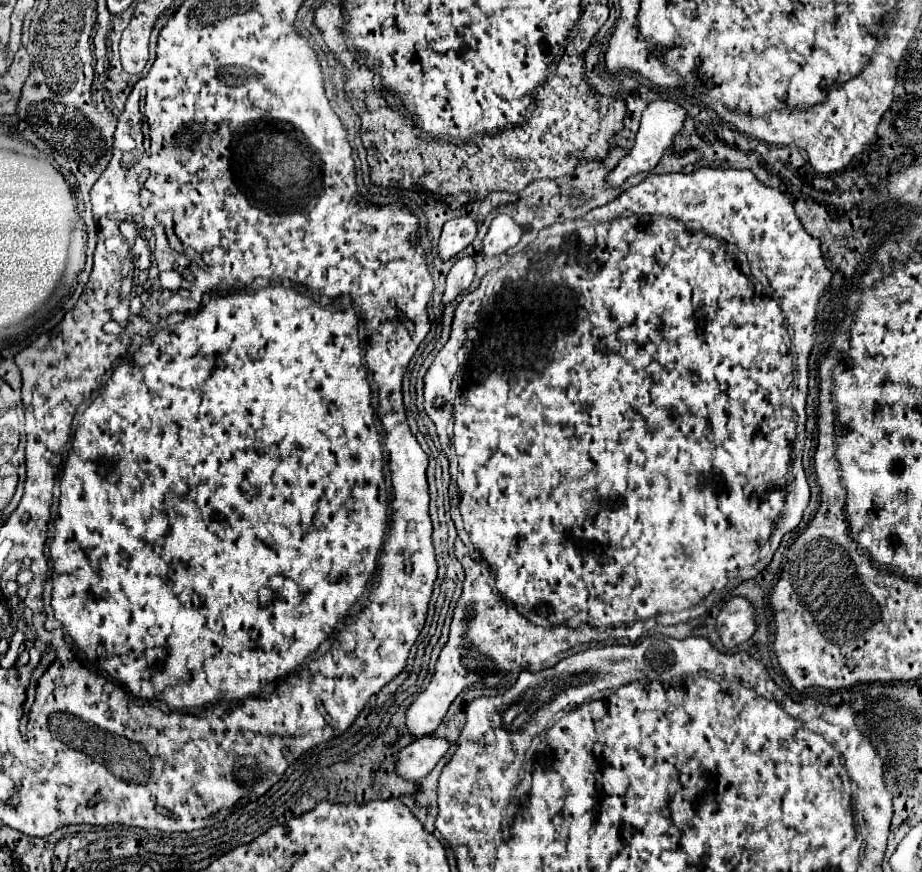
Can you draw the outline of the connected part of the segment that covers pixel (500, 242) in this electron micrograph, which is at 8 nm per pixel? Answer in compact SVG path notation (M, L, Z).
M497 214L489 226L489 232L483 240L483 254L499 256L507 248L515 246L521 238L521 226L507 214Z

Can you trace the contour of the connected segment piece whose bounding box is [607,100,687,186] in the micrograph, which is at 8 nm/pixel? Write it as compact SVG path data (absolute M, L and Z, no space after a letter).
M671 100L651 102L651 104L645 108L645 112L643 112L641 128L639 128L639 132L637 132L635 146L631 148L631 152L629 152L625 158L621 158L621 162L617 164L617 168L607 176L607 184L609 184L609 186L621 186L621 184L625 182L625 178L629 178L629 176L633 176L633 174L651 172L651 170L659 164L659 160L661 160L665 148L673 142L673 136L679 134L679 130L681 130L681 126L683 126L685 118L687 118L685 108L679 106L679 104L675 104L675 102L671 102Z

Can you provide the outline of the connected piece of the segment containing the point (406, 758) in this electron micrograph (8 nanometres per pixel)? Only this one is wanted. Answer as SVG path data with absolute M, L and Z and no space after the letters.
M421 736L399 752L397 772L407 780L423 780L449 750L449 742L439 736Z

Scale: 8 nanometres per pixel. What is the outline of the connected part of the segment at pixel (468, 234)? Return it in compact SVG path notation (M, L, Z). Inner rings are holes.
M459 216L445 222L441 238L439 238L439 254L443 260L459 254L467 248L477 236L477 222L471 216Z

